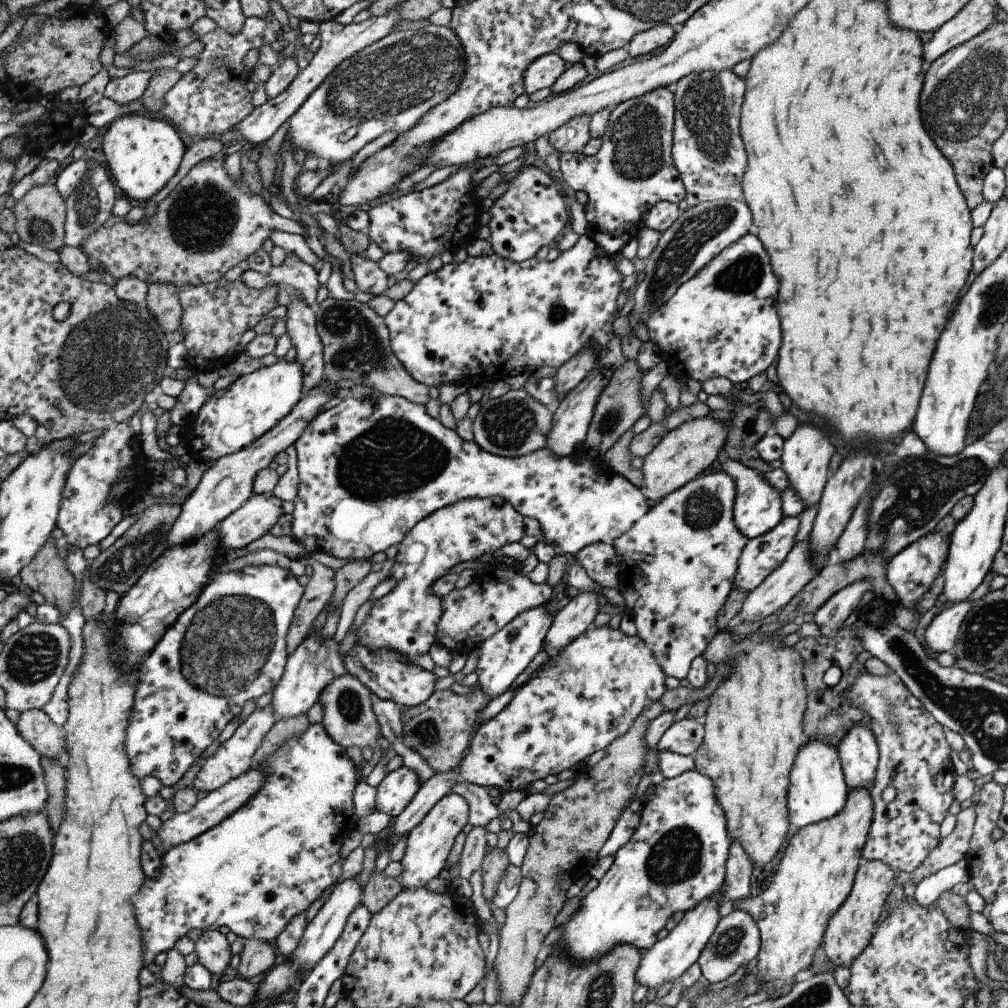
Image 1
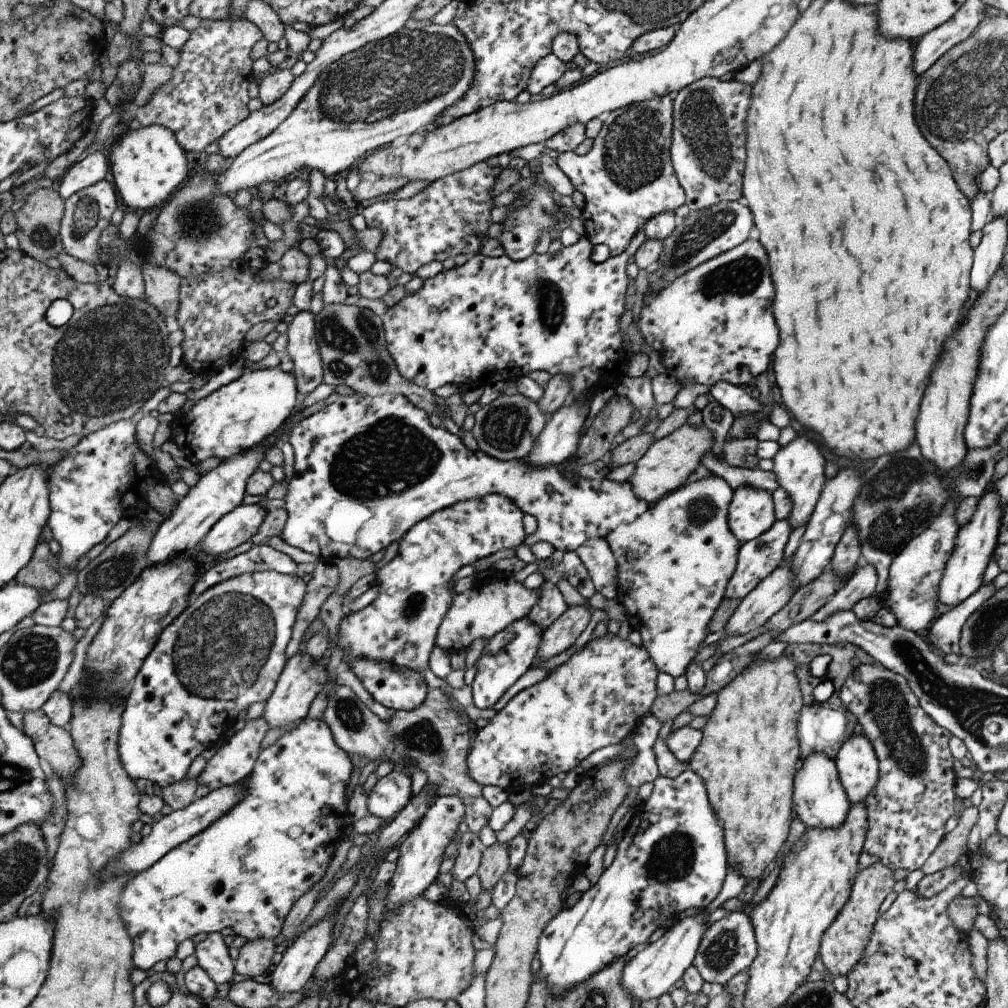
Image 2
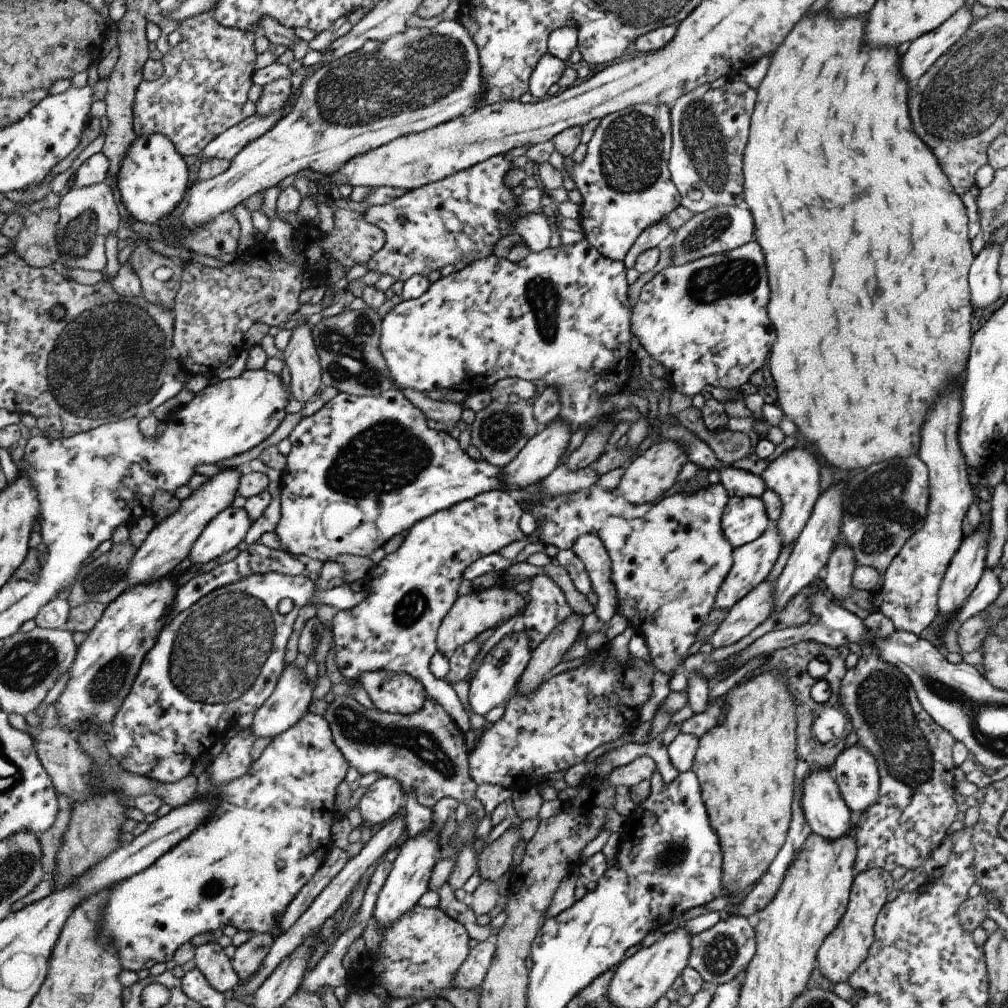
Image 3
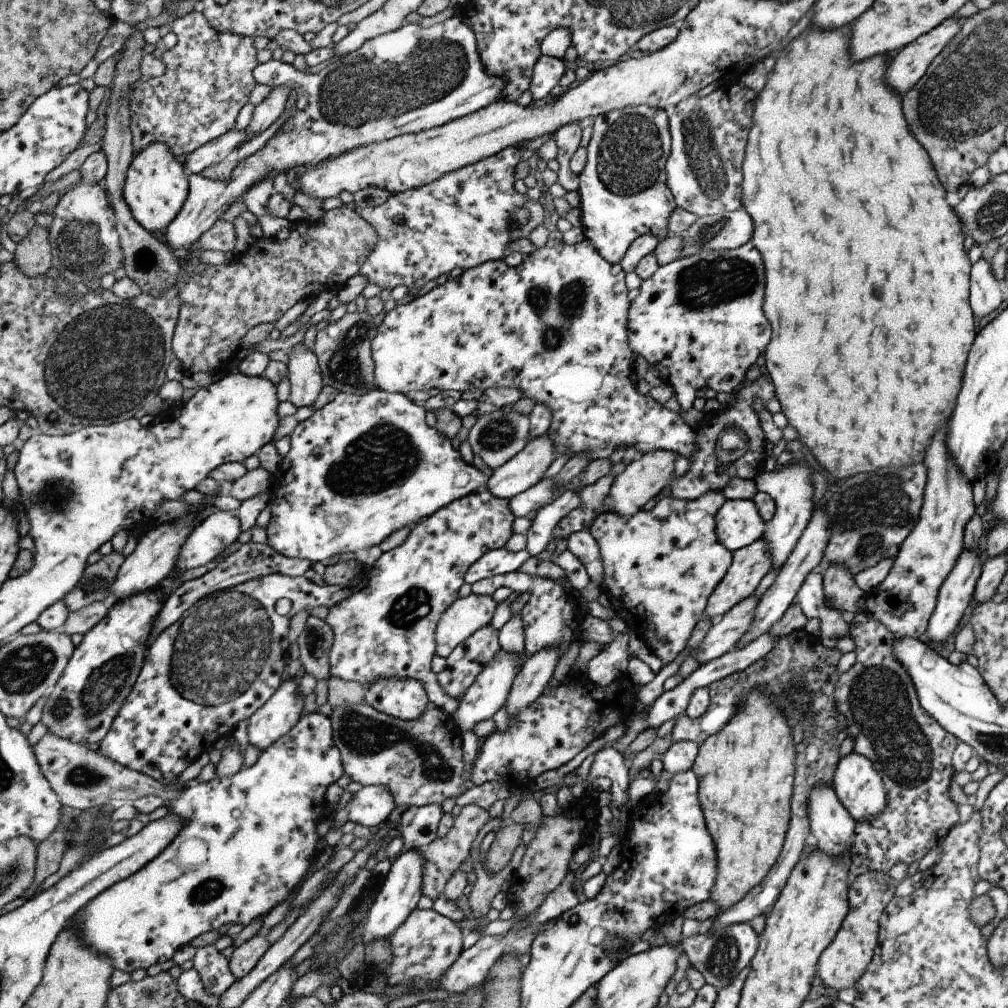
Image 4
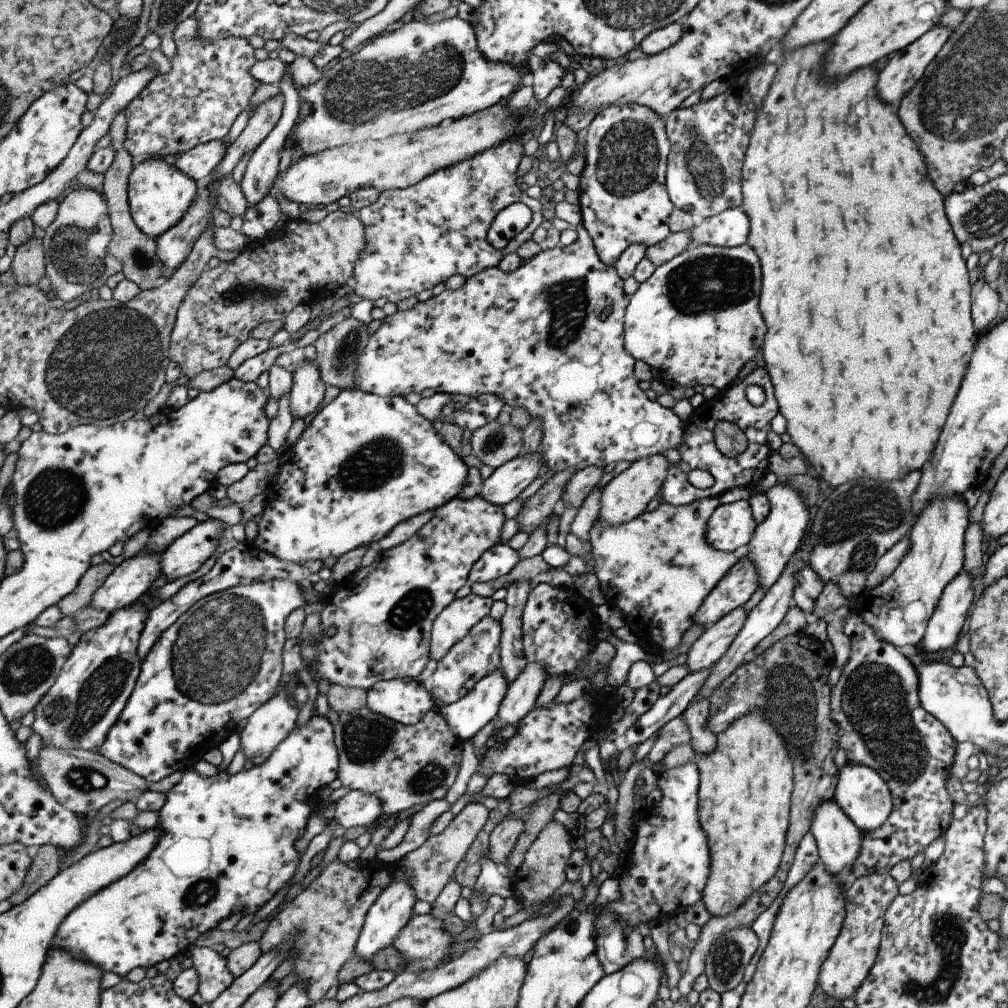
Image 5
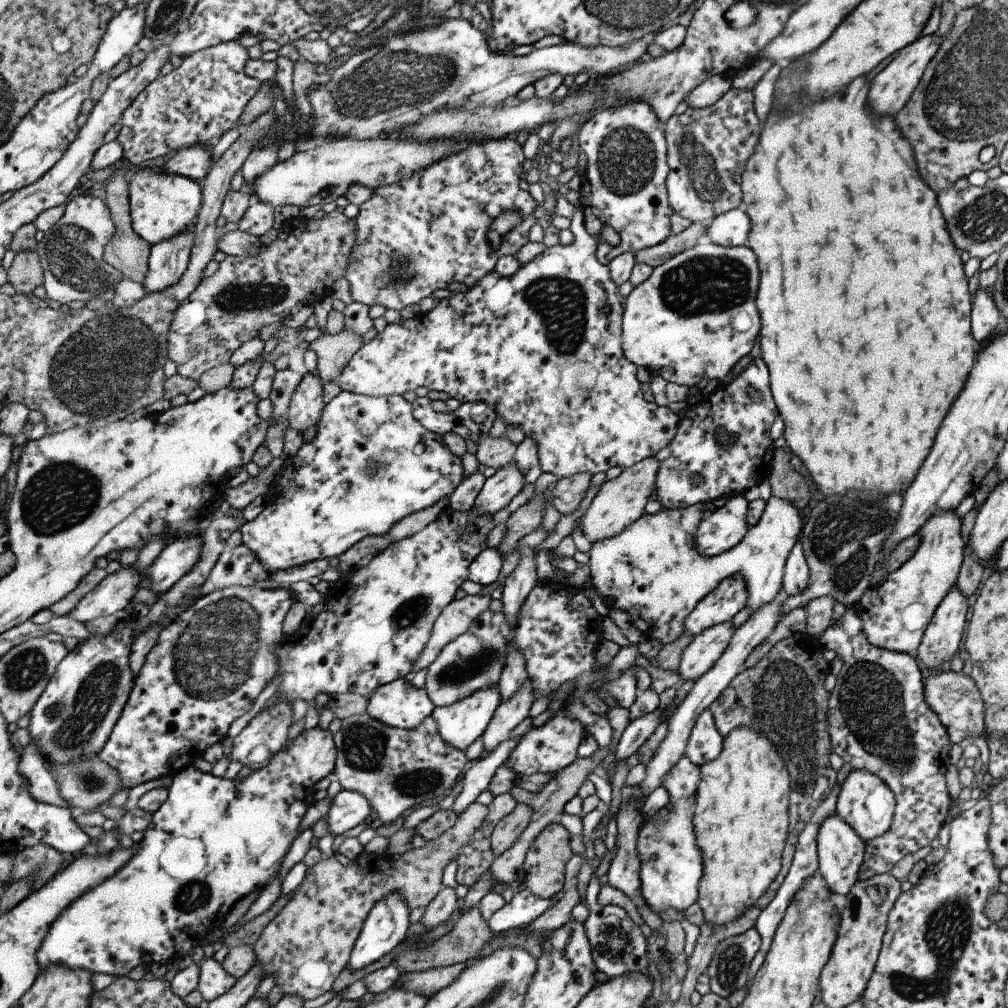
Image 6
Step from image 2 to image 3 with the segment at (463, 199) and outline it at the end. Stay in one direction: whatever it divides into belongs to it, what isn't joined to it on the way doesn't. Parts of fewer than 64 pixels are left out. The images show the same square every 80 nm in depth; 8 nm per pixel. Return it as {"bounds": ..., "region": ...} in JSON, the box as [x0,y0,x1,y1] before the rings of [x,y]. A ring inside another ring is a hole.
{"bounds":[363,154,515,282],"region":[[[499,154],[484,160],[470,169],[455,173],[443,180],[429,183],[428,185],[413,189],[393,202],[384,205],[371,205],[363,216],[367,222],[381,227],[386,232],[385,246],[368,262],[369,270],[378,270],[381,274],[389,274],[405,282],[413,274],[421,274],[425,277],[433,270],[441,270],[442,266],[463,262],[468,265],[476,260],[492,254],[492,246],[508,234],[513,232],[512,222],[497,218],[497,214],[505,214],[513,210],[515,198],[511,192],[503,186],[503,174],[509,170],[509,158]]]}

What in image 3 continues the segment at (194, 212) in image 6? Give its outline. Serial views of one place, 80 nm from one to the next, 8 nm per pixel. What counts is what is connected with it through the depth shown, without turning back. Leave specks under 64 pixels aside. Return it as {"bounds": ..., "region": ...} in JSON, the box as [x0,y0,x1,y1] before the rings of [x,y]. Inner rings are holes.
{"bounds":[116,133,191,224],"region":[[[163,133],[137,137],[124,154],[116,191],[122,208],[132,218],[158,224],[175,212],[187,188],[191,188],[189,166],[175,143]]]}

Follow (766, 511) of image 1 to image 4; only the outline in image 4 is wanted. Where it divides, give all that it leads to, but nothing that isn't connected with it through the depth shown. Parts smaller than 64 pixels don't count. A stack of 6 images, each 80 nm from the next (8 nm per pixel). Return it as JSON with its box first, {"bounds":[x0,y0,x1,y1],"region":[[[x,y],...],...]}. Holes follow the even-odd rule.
{"bounds":[714,499,765,552],"region":[[[751,499],[723,500],[714,523],[717,540],[731,552],[761,539],[765,528]]]}

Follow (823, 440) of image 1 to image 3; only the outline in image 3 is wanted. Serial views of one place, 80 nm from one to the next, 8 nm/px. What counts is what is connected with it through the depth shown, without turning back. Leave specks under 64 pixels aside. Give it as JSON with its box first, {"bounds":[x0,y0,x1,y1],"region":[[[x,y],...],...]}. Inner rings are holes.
{"bounds":[759,446,820,547],"region":[[[794,446],[779,455],[774,455],[768,460],[765,470],[759,475],[766,488],[776,492],[782,504],[780,517],[773,524],[780,534],[782,547],[789,544],[801,532],[811,514],[816,498],[820,495],[819,468],[815,456],[807,448]]]}

